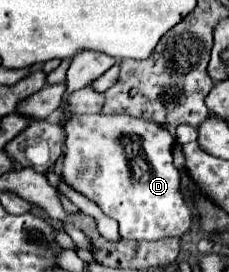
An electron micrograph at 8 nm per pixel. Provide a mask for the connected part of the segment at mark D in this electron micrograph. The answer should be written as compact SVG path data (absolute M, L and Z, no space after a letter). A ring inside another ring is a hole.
M91 115L69 117L65 125L65 157L61 179L119 223L123 239L157 241L163 237L183 237L191 231L193 213L187 197L181 191L181 173L173 165L171 133L157 121L137 119L131 115L113 115L113 119L91 119ZM119 135L139 139L139 161L129 159L125 151L111 151L123 147Z

